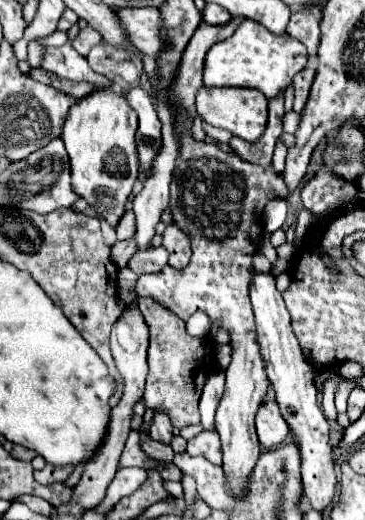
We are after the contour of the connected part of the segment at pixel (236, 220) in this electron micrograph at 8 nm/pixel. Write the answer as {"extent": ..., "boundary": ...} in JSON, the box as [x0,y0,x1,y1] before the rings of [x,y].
{"extent":[137,122,287,498],"boundary":[[[179,122],[181,126],[181,154],[177,158],[173,182],[171,182],[171,200],[169,210],[173,214],[173,224],[177,224],[189,238],[193,256],[189,266],[183,270],[173,270],[169,265],[161,271],[153,274],[143,274],[137,280],[137,296],[147,296],[165,306],[169,312],[179,316],[181,320],[187,320],[197,310],[209,314],[209,318],[215,322],[221,322],[221,328],[227,328],[231,332],[231,346],[233,346],[233,360],[227,368],[227,382],[225,382],[225,394],[217,408],[217,432],[221,436],[223,444],[223,472],[227,480],[227,490],[243,498],[247,490],[249,476],[257,464],[259,458],[259,440],[255,432],[255,414],[259,404],[263,402],[267,394],[267,378],[265,368],[259,356],[259,346],[255,342],[255,322],[253,322],[253,310],[249,302],[249,282],[251,282],[251,256],[255,250],[259,250],[259,242],[263,238],[263,208],[269,200],[287,196],[283,176],[277,176],[273,168],[261,170],[261,166],[253,166],[249,162],[243,162],[233,152],[223,152],[217,146],[209,146],[205,142],[195,142],[191,138],[191,126],[189,122]]]}

